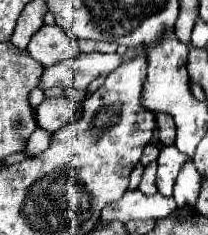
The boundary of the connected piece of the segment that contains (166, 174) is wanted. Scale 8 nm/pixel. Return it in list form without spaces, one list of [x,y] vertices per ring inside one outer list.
[[[165,145],[165,147],[161,147],[161,155],[159,155],[157,163],[159,163],[159,169],[157,169],[159,193],[171,195],[175,179],[177,179],[181,167],[187,163],[187,155],[177,151],[175,145]]]

